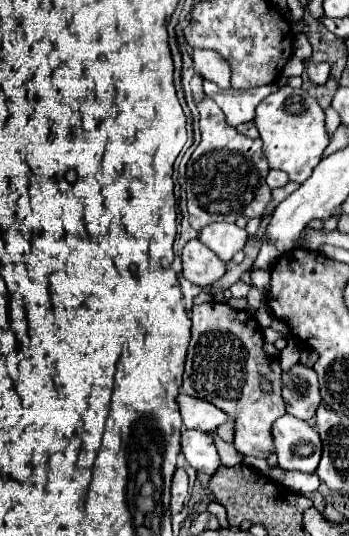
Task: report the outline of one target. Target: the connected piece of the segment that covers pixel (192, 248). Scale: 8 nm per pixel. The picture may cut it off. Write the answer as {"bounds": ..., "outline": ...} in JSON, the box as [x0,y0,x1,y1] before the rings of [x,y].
{"bounds":[182,239,226,285],"outline":[[[192,239],[182,249],[184,277],[194,285],[214,285],[226,271],[224,261],[220,261],[208,247],[204,247],[198,239]]]}

